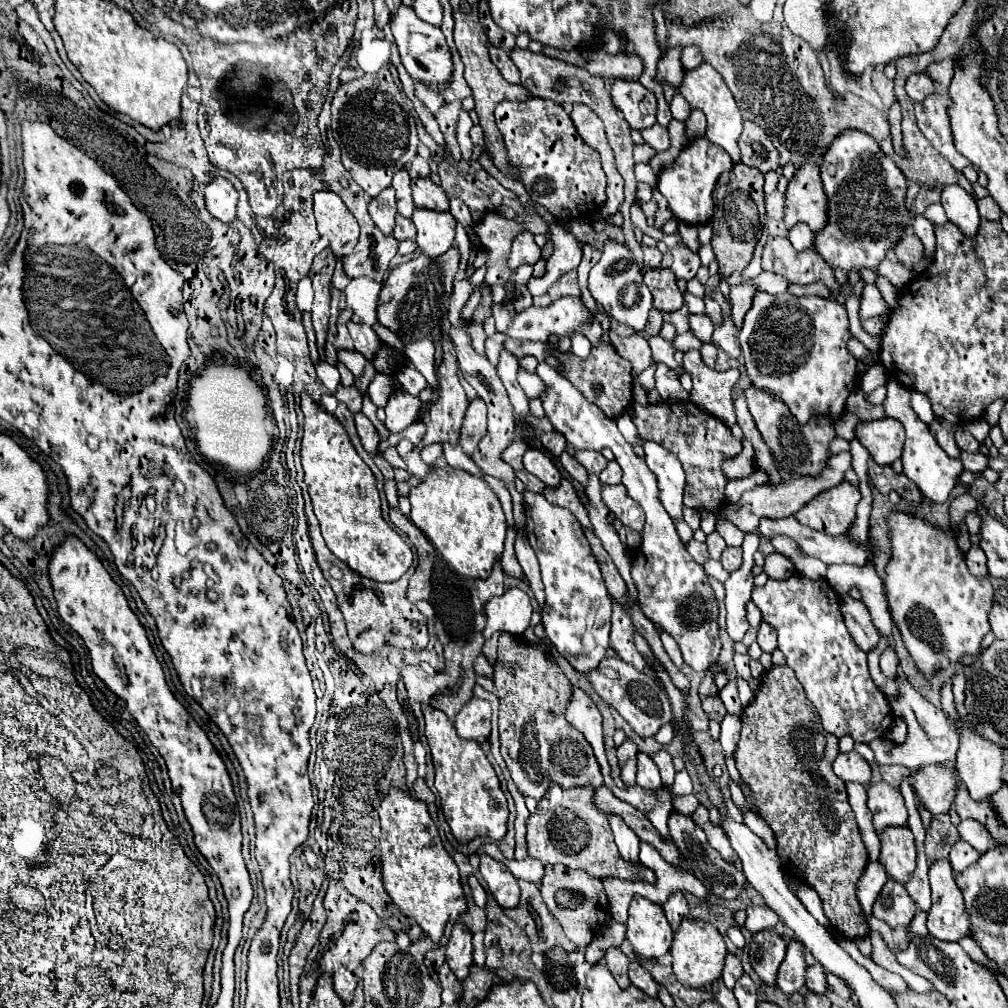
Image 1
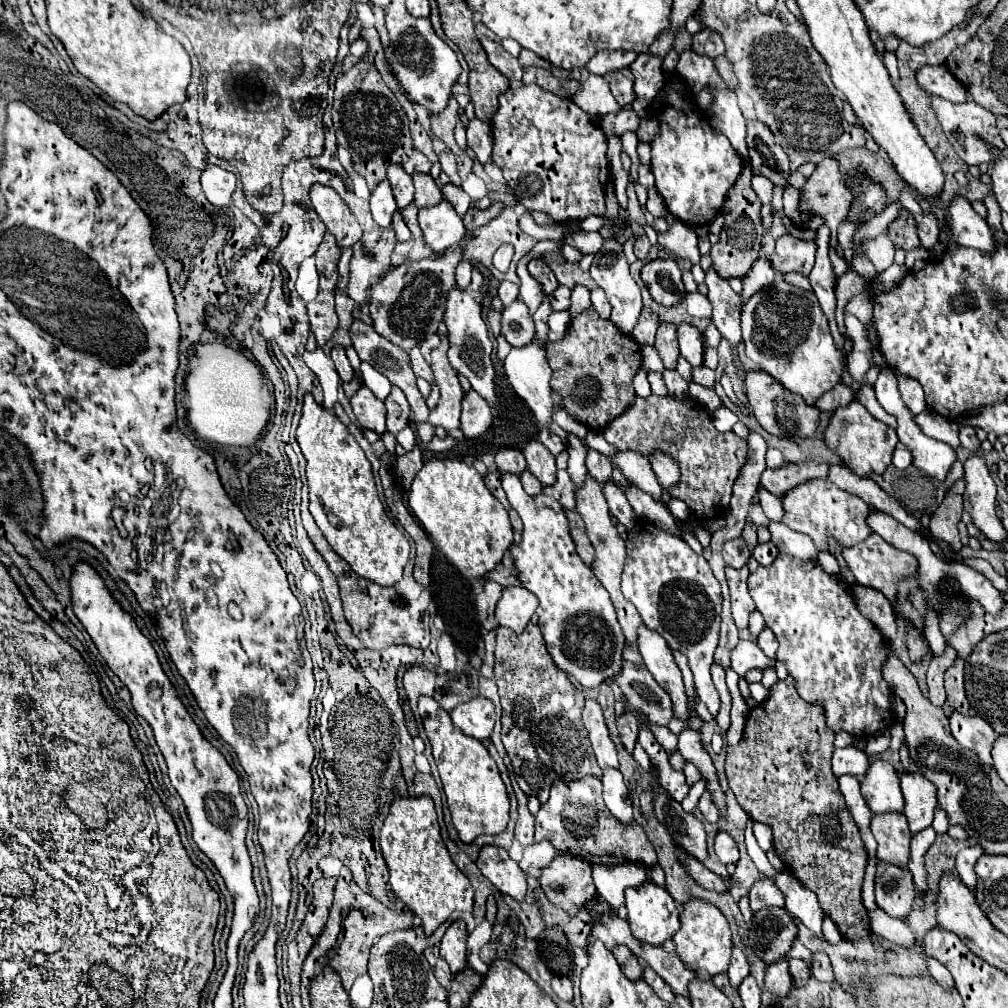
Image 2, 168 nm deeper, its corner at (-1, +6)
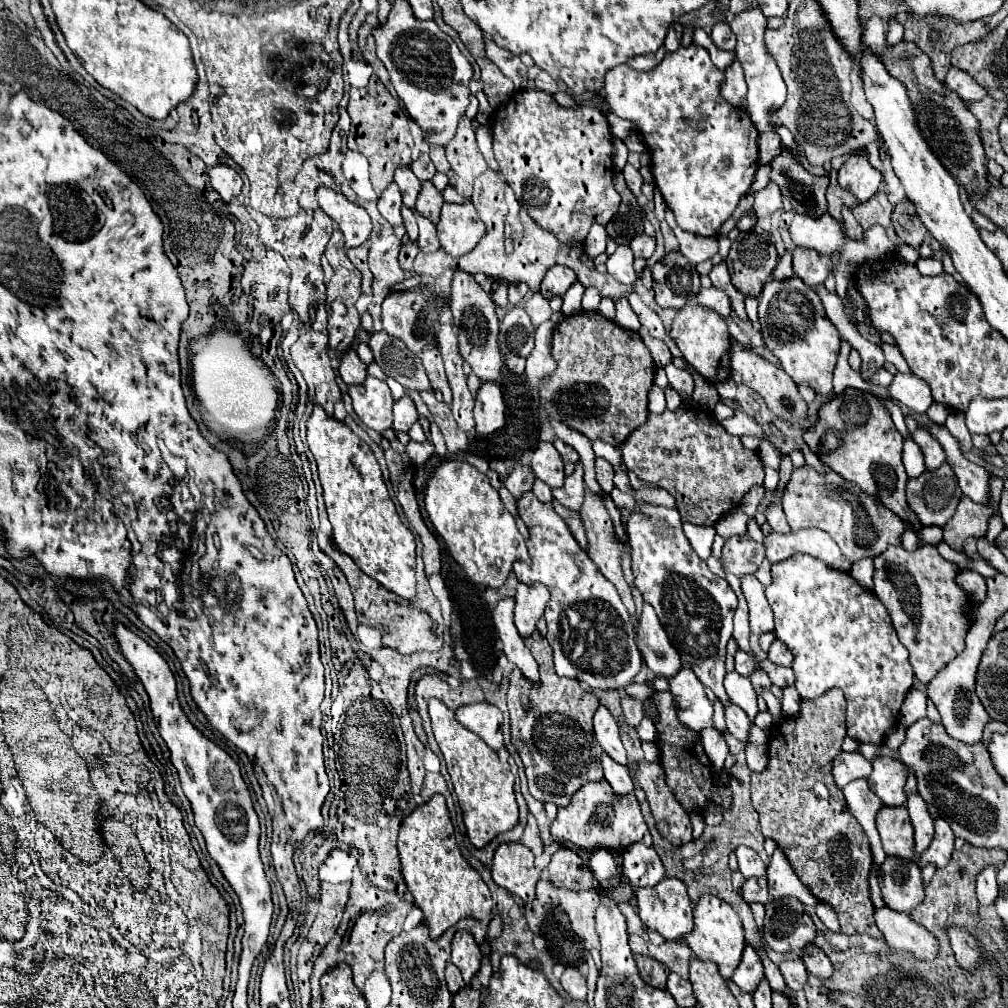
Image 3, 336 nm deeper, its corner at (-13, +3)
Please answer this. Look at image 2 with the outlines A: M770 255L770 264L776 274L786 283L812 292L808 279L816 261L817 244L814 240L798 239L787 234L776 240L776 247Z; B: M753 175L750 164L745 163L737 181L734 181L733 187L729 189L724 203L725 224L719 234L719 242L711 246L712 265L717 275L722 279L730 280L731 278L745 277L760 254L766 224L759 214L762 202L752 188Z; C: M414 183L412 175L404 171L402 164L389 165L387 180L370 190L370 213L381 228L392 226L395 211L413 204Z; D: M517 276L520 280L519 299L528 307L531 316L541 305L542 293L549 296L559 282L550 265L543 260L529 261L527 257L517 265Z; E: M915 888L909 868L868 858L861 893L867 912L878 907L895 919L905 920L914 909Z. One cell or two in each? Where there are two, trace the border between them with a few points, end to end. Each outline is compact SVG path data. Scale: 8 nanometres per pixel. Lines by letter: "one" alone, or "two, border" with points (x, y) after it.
A: two, border (779, 275), (785, 272), (796, 271), (807, 276)
B: one
C: two, border (387, 179), (392, 194), (398, 209)
D: two, border (529, 261), (526, 264), (526, 270), (540, 286), (542, 292)
E: two, border (878, 861), (875, 866), (873, 879), (873, 894), (876, 906)

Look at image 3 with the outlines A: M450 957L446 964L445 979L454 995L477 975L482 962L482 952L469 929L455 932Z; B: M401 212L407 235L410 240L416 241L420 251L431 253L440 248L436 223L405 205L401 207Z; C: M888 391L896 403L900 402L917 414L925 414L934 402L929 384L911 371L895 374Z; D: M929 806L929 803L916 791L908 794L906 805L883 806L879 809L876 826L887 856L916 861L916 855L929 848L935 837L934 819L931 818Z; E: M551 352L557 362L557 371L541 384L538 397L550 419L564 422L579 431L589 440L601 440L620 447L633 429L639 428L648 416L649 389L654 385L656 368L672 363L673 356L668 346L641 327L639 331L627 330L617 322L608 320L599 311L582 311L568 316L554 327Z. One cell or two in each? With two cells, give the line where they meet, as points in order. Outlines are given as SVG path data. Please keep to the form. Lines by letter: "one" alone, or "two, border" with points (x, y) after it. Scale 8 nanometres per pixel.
A: two, border (450, 960), (459, 971), (466, 982)
B: two, border (414, 211), (413, 215), (417, 225), (416, 241)
C: one
D: two, border (906, 805), (905, 809), (908, 812), (913, 829), (913, 846), (916, 854)
E: two, border (639, 331), (638, 334), (656, 367)

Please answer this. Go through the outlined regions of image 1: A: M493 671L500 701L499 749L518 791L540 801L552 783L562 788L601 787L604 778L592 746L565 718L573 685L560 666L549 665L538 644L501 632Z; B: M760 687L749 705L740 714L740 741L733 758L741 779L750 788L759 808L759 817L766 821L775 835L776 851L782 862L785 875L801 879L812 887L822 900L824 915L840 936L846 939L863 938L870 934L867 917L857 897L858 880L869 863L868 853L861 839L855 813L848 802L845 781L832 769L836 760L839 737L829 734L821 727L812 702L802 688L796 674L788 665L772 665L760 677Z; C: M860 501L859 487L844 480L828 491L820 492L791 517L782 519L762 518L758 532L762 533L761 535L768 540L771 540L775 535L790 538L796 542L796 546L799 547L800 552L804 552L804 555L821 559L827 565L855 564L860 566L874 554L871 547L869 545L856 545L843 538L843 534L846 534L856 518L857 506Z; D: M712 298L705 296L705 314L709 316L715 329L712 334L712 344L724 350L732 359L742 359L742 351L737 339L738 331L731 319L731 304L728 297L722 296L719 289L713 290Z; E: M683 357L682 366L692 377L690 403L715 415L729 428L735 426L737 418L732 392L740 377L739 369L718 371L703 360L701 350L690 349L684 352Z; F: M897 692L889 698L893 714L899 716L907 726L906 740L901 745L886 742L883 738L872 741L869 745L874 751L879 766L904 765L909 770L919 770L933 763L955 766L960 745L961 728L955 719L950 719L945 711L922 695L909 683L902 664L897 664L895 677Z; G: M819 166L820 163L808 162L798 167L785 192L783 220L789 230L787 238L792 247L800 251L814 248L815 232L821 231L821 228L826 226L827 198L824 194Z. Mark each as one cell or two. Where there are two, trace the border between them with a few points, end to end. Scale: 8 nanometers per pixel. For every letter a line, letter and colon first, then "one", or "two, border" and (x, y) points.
A: one
B: one
C: two, border (792, 516), (804, 525), (816, 530), (831, 535), (842, 535)
D: two, border (712, 298), (718, 303), (722, 316), (722, 321), (715, 326)
E: one
F: one
G: two, border (788, 229), (796, 222), (802, 221), (814, 232)

